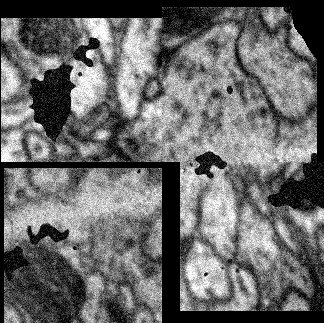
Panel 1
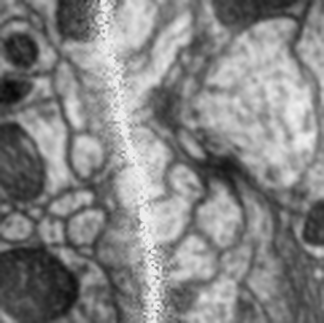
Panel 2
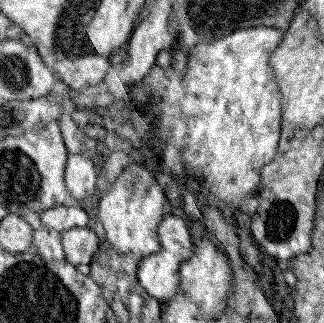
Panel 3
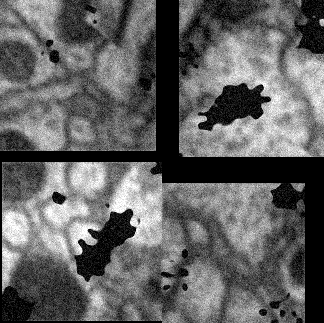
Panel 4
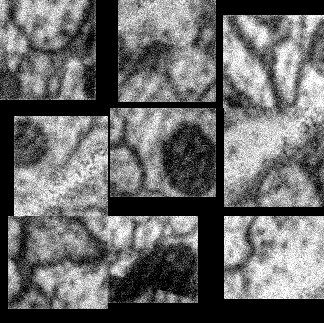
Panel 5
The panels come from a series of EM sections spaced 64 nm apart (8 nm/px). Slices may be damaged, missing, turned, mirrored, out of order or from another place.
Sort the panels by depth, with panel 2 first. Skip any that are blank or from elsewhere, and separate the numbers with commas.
2, 3, 1, 4, 5

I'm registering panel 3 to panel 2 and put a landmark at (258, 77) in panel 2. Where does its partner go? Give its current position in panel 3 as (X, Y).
(236, 87)

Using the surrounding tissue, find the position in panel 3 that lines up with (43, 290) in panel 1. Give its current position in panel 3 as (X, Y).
(36, 312)

